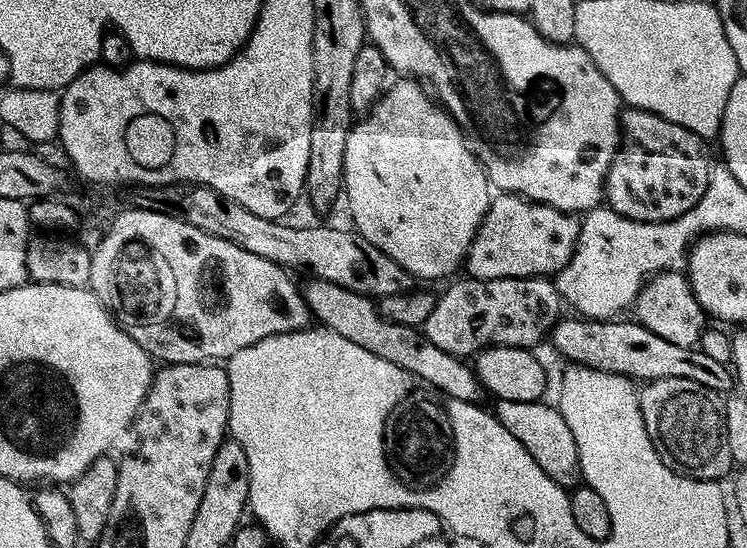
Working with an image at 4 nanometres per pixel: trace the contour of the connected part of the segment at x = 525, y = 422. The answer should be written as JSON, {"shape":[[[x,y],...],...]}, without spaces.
{"shape":[[[499,400],[495,403],[494,416],[497,423],[515,443],[525,446],[529,459],[538,462],[539,471],[553,485],[572,488],[577,485],[580,478],[577,442],[570,431],[570,426],[566,423],[566,418],[562,417],[559,407],[550,406],[545,402],[544,400],[534,403]]]}

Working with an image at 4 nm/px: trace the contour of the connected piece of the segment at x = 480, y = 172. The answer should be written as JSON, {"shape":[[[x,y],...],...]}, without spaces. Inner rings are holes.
{"shape":[[[415,78],[397,81],[389,83],[348,132],[342,192],[345,197],[348,195],[348,212],[356,223],[355,231],[366,242],[394,258],[413,278],[436,280],[465,263],[472,240],[488,212],[490,181],[464,132],[433,99],[429,89]]]}

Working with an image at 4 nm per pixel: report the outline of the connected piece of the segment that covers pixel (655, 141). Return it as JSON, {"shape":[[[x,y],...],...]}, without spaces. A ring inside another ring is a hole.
{"shape":[[[625,107],[620,117],[620,126],[622,143],[604,180],[604,200],[607,207],[643,224],[677,220],[682,214],[686,214],[686,210],[694,207],[706,194],[712,177],[714,161],[708,157],[705,137],[694,134],[694,130],[686,130],[686,126],[678,126],[678,122],[670,122],[641,108]]]}

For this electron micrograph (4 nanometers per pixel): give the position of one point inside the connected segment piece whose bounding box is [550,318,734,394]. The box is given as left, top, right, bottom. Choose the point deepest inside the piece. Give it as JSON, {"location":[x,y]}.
{"location":[624,347]}

